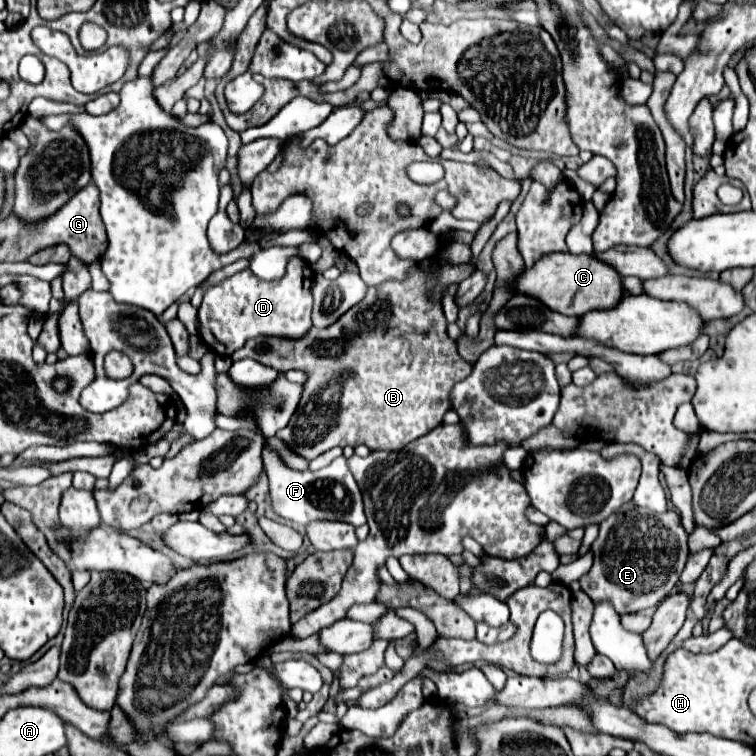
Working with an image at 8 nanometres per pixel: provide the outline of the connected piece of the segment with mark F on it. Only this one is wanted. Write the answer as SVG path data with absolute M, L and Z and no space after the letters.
M263 451L265 471L269 477L269 491L271 491L271 509L281 519L309 525L317 519L331 519L331 521L343 521L353 527L359 527L365 521L363 513L363 499L357 481L353 479L353 473L347 467L345 457L337 457L331 465L319 469L319 471L293 471L285 467L279 457L271 451Z

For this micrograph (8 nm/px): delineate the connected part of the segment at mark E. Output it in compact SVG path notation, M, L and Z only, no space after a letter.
M625 503L601 523L599 537L591 549L595 561L591 571L581 577L581 589L593 603L609 599L619 615L657 607L677 585L689 555L687 533L675 511L659 515L633 503Z

